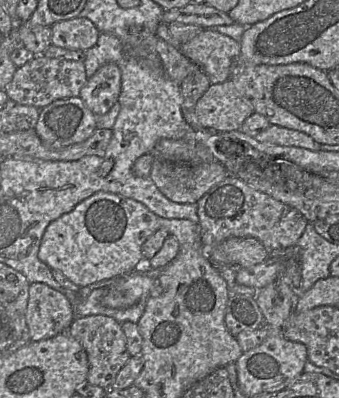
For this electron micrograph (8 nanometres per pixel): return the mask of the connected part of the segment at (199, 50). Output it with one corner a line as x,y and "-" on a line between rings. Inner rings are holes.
161,23
156,35
172,46
180,48
187,58
201,68
211,84
229,80
233,65
240,56
239,42
215,29
205,29
181,45
171,37
168,24

